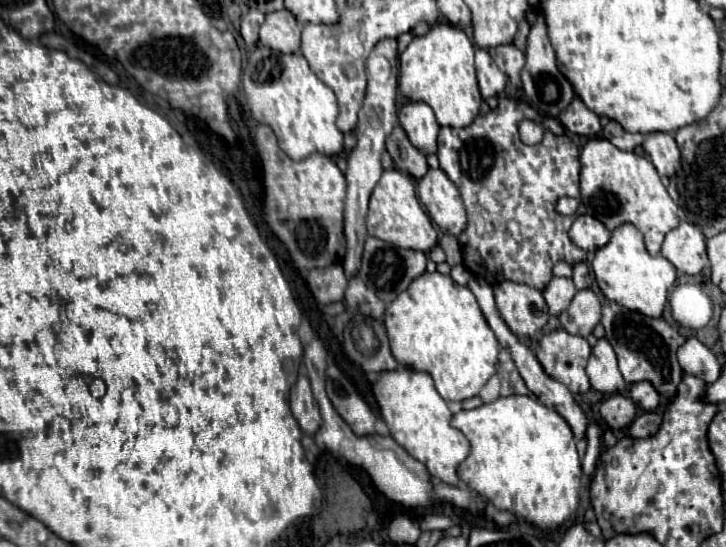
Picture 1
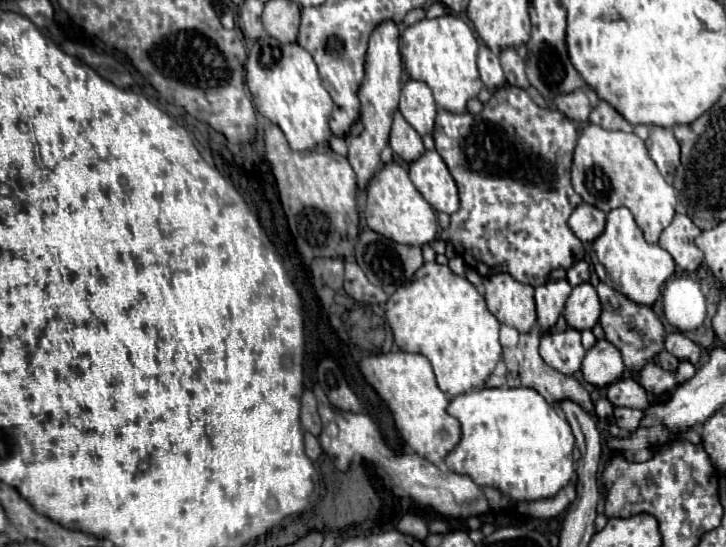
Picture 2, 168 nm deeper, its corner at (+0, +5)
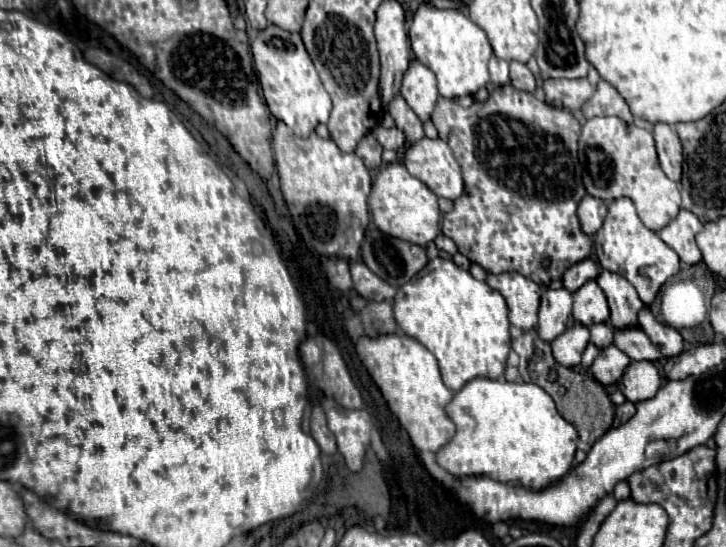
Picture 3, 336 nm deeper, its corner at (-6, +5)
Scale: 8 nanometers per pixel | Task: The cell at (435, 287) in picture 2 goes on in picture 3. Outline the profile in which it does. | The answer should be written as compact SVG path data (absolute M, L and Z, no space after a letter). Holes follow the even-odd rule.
M431 260L415 282L407 282L395 294L393 312L397 326L403 334L421 342L429 352L435 354L441 376L447 388L459 392L463 384L473 378L491 378L497 380L503 376L505 360L511 350L511 336L509 336L509 320L507 320L507 304L499 292L487 286L487 282L475 280L467 270L461 270L453 264L453 260Z

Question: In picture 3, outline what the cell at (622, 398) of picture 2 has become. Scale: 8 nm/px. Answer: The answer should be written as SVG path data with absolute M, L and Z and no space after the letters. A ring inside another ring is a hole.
M641 360L641 362L631 362L629 368L625 370L619 390L625 394L625 398L633 404L649 400L657 394L661 388L663 378L659 374L659 368L653 362Z

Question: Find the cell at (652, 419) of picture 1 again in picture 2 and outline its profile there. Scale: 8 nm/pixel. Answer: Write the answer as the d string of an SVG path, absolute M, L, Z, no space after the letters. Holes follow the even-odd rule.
M615 408L613 416L615 416L615 422L617 422L619 428L623 428L627 432L633 432L633 430L637 430L637 426L641 422L643 412L633 410L633 408Z

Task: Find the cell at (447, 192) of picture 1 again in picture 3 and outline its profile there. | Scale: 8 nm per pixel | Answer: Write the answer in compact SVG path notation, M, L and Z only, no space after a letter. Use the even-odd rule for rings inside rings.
M423 138L419 144L411 144L405 152L405 166L409 174L419 178L435 196L447 200L461 198L461 168L445 140Z

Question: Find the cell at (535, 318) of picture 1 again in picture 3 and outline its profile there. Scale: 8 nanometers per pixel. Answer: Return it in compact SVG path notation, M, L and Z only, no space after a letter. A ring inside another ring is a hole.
M503 272L503 274L487 274L487 284L501 292L507 308L509 308L509 322L519 330L533 330L537 324L541 288L521 276L519 272Z

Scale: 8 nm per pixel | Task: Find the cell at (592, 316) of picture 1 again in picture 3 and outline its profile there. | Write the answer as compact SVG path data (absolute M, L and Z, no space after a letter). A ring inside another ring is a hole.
M589 280L573 294L573 318L587 328L609 320L607 298L595 280Z

